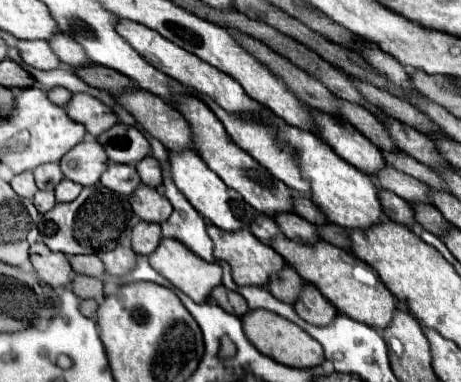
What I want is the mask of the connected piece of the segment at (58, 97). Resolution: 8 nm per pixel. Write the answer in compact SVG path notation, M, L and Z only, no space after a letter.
M56 87L56 89L48 91L48 99L50 99L52 103L60 105L60 107L64 107L64 105L70 101L70 97L72 97L72 93L70 93L68 89L64 89L64 87Z

